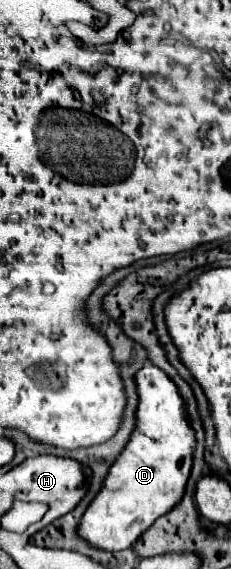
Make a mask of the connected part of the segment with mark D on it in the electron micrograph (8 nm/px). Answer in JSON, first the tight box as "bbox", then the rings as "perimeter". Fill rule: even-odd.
{"bbox":[77,364,195,552],"perimeter":[[[145,364],[135,374],[135,386],[139,396],[135,410],[137,424],[77,528],[77,534],[89,546],[105,552],[131,548],[157,516],[167,514],[181,500],[193,464],[195,436],[185,418],[177,386],[153,364]]]}

